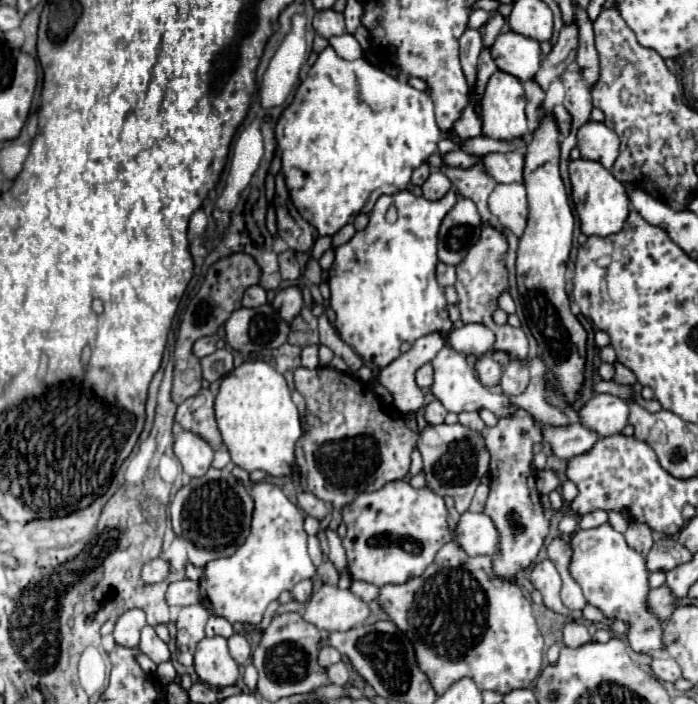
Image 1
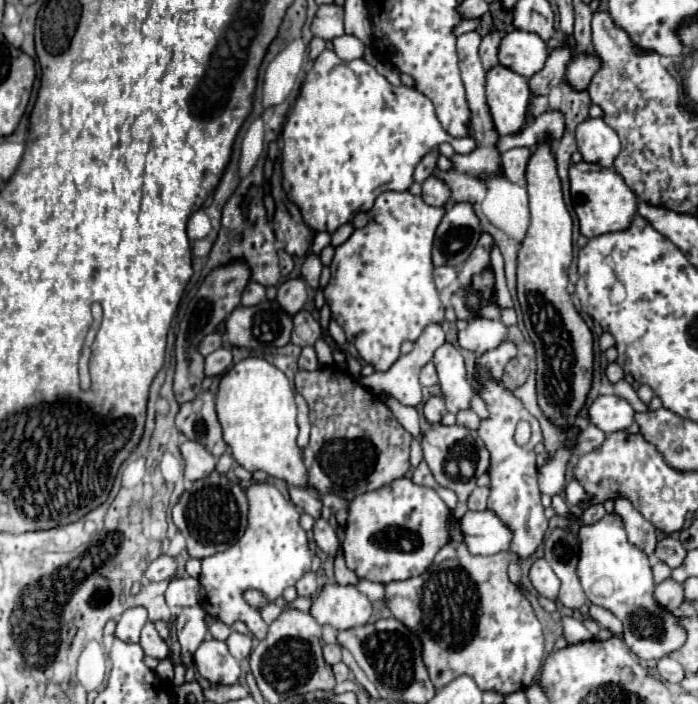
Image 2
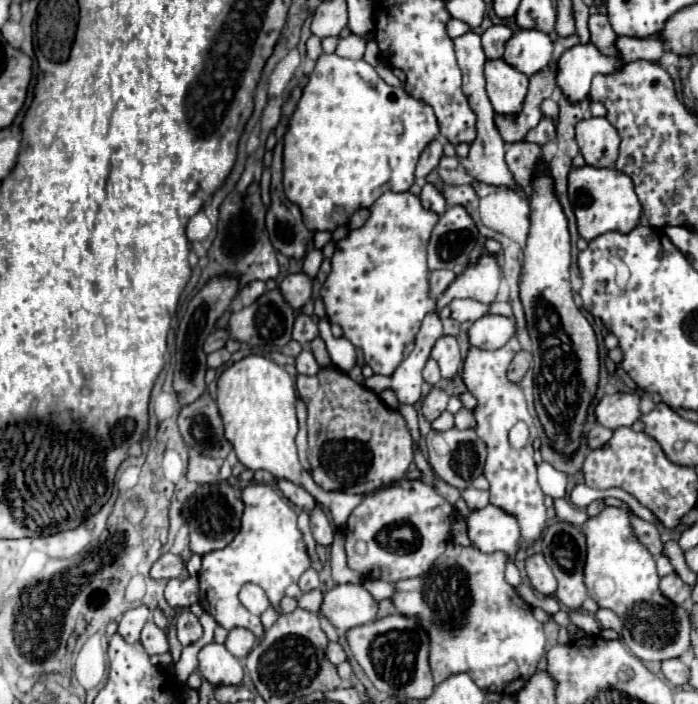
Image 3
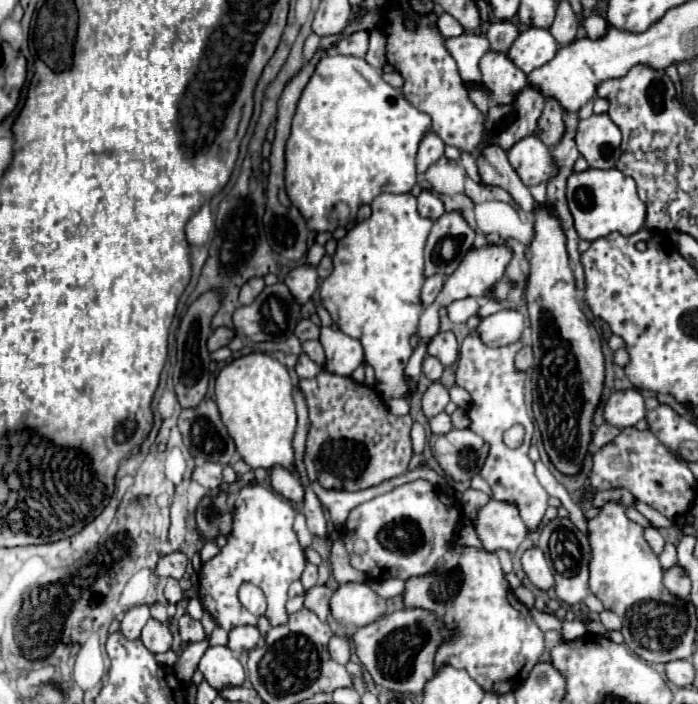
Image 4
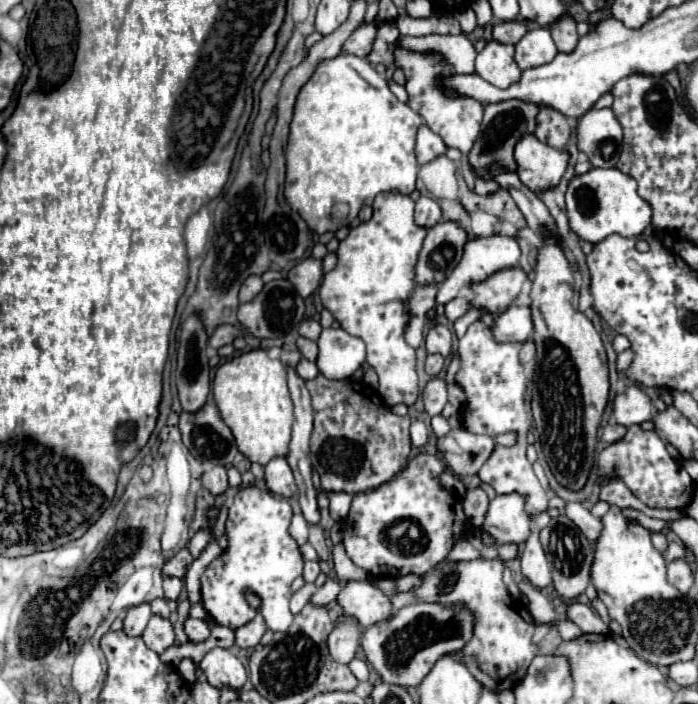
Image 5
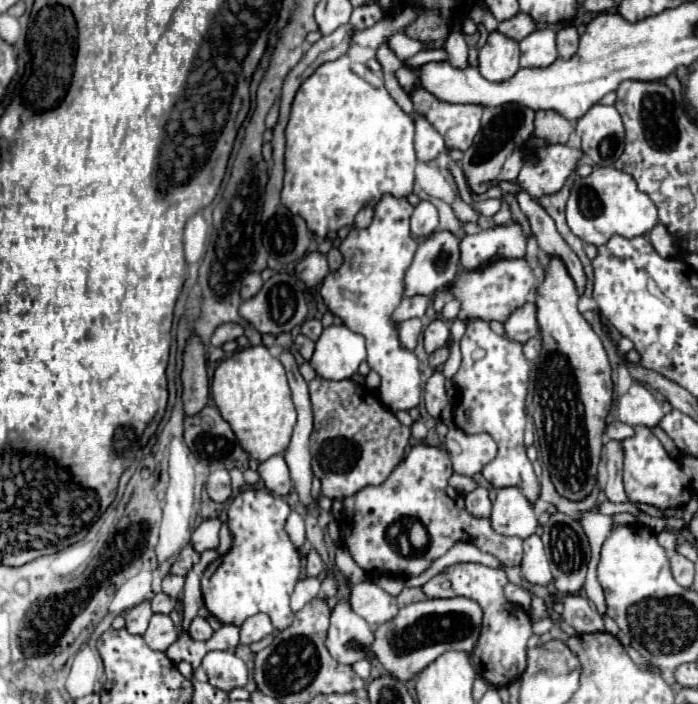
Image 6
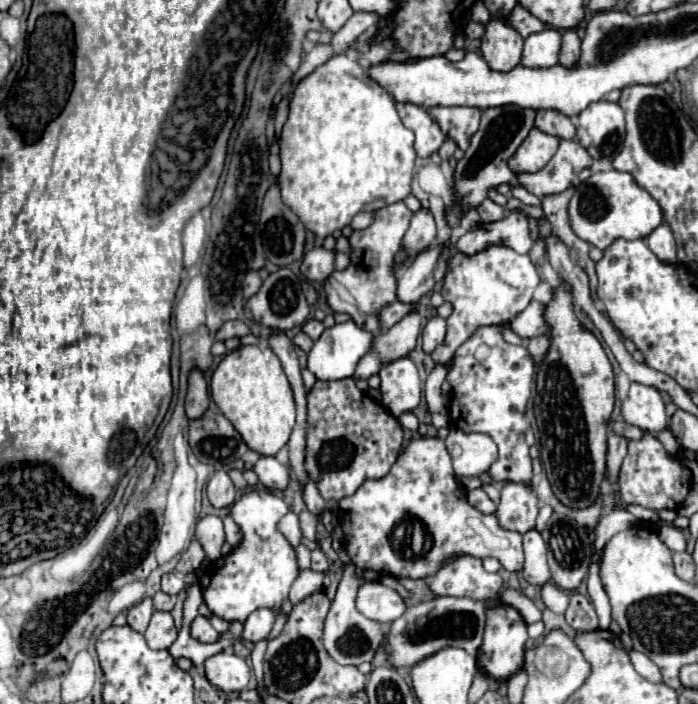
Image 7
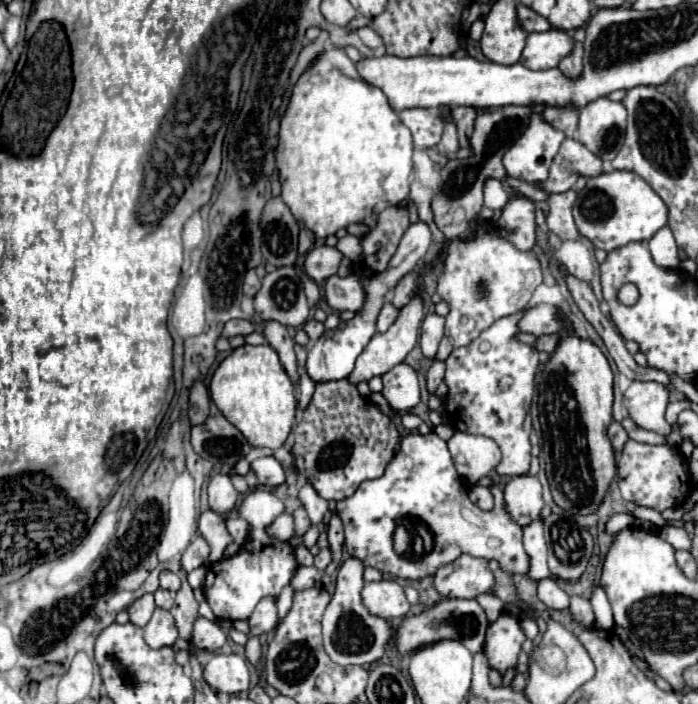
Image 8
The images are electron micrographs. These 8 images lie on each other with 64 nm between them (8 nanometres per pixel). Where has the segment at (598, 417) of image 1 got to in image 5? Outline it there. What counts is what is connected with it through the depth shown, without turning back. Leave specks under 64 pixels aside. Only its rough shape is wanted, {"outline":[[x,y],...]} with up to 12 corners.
{"outline":[[638,384],[614,398],[622,426],[648,422],[656,406]]}

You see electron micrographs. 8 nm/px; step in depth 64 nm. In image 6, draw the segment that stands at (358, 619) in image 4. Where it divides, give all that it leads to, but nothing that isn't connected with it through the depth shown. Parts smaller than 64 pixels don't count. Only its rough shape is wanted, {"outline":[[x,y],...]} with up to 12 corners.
{"outline":[[370,580],[350,588],[352,610],[370,626],[392,620],[396,596]]}

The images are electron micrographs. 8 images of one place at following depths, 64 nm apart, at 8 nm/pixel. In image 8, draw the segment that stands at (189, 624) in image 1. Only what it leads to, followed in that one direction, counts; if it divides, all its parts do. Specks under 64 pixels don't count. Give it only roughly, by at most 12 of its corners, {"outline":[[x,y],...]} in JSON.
{"outline":[[210,620],[194,624],[194,646],[216,654],[226,646],[226,634]]}

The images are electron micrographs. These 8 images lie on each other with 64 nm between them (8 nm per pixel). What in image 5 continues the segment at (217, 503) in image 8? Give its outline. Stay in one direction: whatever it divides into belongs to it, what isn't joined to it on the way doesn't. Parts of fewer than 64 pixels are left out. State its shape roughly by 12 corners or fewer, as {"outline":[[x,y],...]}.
{"outline":[[214,466],[202,476],[212,496],[228,490],[224,466]]}

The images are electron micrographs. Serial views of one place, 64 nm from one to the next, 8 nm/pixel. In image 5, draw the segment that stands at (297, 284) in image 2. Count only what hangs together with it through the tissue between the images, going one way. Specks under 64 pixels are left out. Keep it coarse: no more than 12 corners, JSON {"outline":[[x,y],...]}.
{"outline":[[304,258],[288,278],[302,298],[320,284],[322,260]]}

